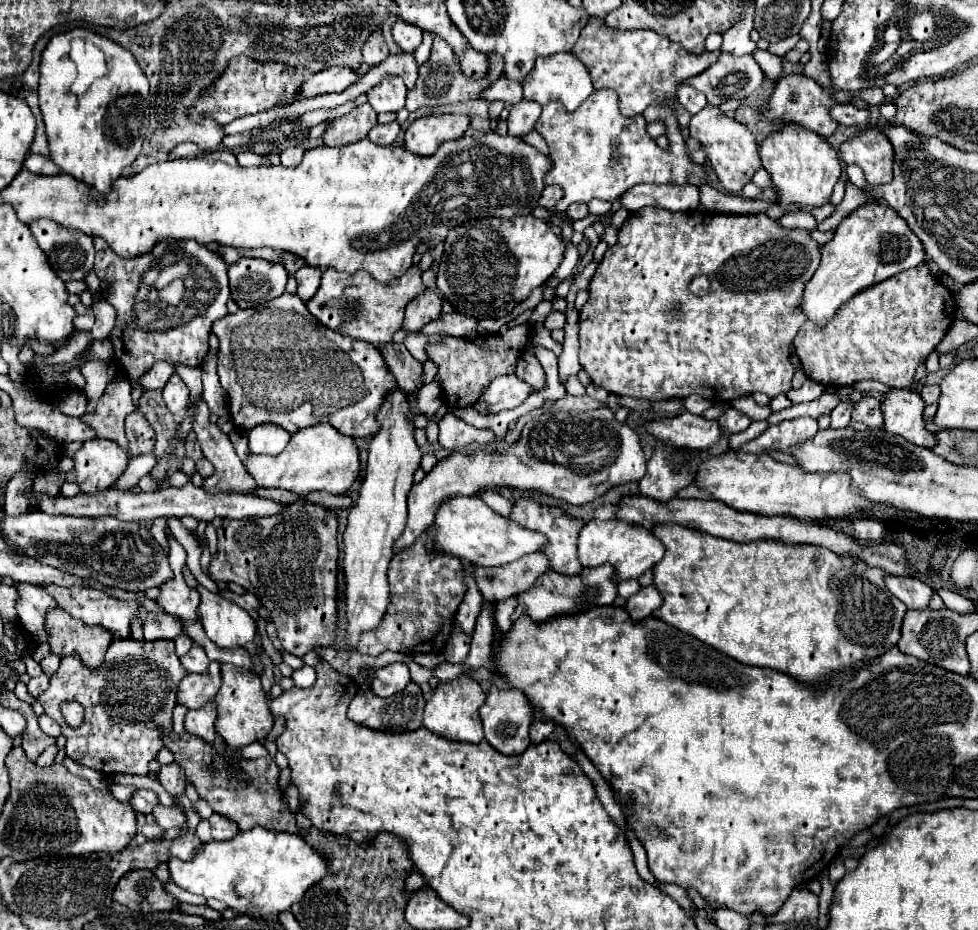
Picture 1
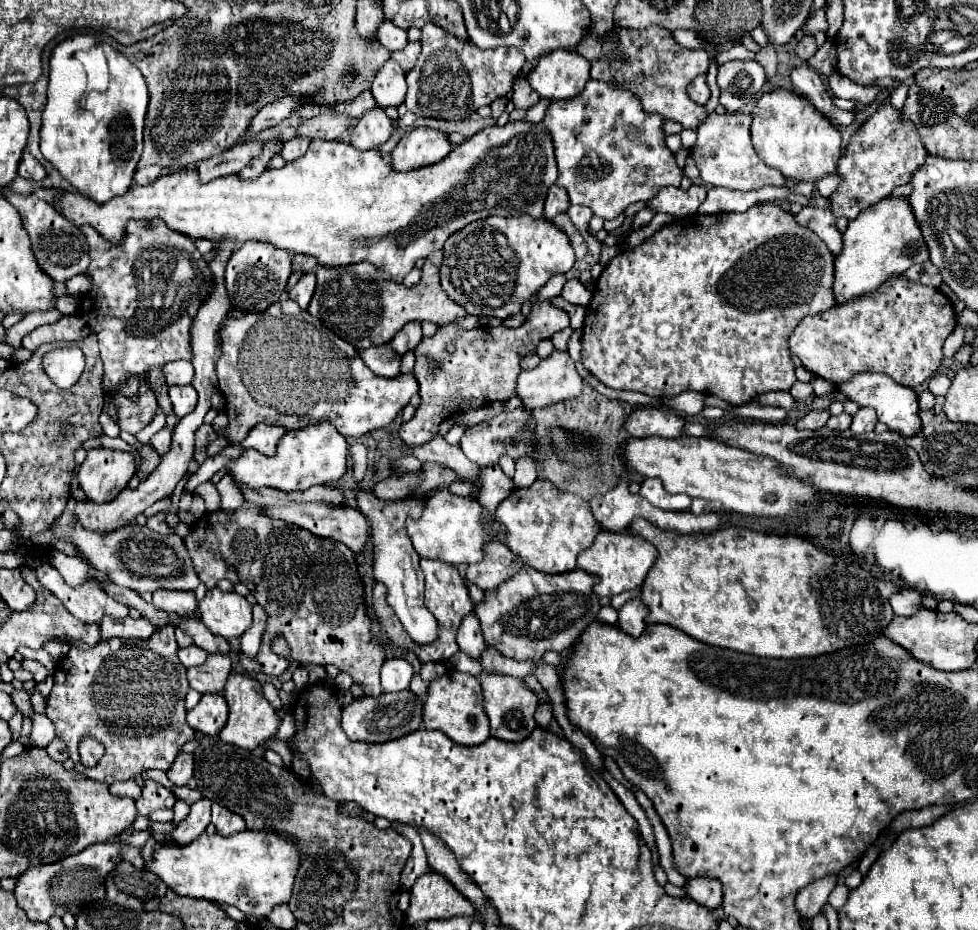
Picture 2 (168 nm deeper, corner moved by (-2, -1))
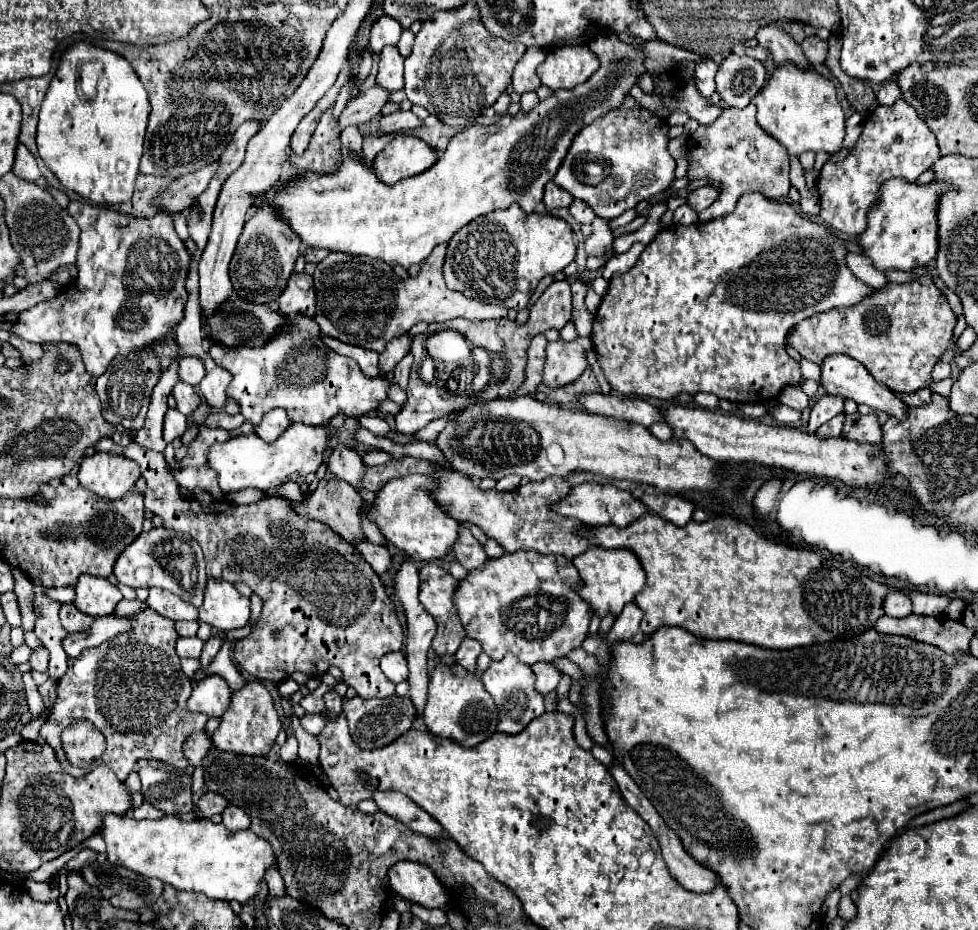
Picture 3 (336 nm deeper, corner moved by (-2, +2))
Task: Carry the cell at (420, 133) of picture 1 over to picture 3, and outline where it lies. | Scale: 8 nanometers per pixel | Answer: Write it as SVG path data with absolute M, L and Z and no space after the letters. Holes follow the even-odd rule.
M398 134L376 156L374 170L376 170L378 178L382 178L382 182L394 184L402 178L428 170L430 166L434 166L436 160L438 160L438 154L428 142L424 142L416 136Z

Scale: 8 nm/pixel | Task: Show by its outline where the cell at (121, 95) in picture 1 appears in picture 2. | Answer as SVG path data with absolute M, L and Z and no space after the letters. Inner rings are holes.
M72 39L62 41L50 57L50 83L48 83L48 103L42 113L40 127L40 151L44 159L48 159L54 169L82 195L96 203L106 203L112 197L124 195L136 171L136 163L142 155L142 129L148 107L148 87L138 71L122 53L112 49L108 43L102 45L106 53L106 61L110 67L110 85L104 93L88 93L84 89L84 67L80 61L72 57Z

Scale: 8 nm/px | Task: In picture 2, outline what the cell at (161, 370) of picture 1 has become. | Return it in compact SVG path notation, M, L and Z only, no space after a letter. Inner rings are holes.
M172 361L164 365L164 377L168 385L190 385L194 371L190 361Z

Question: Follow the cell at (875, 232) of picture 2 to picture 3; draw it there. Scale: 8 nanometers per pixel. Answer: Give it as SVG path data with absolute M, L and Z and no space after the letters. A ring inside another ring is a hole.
M886 180L880 190L878 190L878 202L874 204L874 208L868 212L866 218L866 230L858 236L858 244L864 252L866 258L872 260L874 268L880 272L888 272L888 270L912 270L920 264L928 264L930 260L934 260L936 250L938 250L938 222L936 222L936 204L938 204L938 196L942 190L948 190L950 186L942 186L938 182L926 184L926 186L918 186L918 184L910 184L906 180Z

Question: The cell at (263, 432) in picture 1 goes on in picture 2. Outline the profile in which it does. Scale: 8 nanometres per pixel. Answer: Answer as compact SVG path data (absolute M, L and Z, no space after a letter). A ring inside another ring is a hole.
M258 423L248 437L244 439L244 447L252 447L258 449L264 455L274 455L276 453L276 445L280 441L280 437L284 435L286 429L282 429L280 425L268 425L268 423Z

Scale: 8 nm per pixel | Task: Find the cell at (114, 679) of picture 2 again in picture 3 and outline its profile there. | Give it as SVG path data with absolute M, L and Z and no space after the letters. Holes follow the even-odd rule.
M154 610L140 612L134 618L134 630L118 634L110 642L96 648L86 648L78 658L70 660L68 672L58 680L56 702L48 720L40 728L40 736L56 750L62 768L72 776L84 776L88 768L74 768L66 760L60 734L74 720L90 720L104 734L108 748L100 758L120 782L128 778L138 758L162 760L180 770L188 766L182 744L196 730L206 724L204 714L190 714L186 700L190 698L192 684L180 668L180 658L174 650L178 634L174 620L162 618Z

